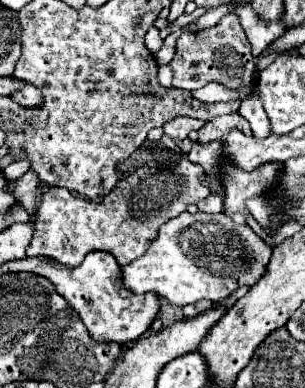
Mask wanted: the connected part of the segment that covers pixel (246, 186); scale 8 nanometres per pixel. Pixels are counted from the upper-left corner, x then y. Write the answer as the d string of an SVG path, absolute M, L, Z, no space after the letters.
M225 163L225 167L221 167L221 183L225 187L227 207L225 213L235 223L245 223L245 215L249 215L249 211L245 209L245 201L265 191L271 191L277 183L277 175L281 175L279 163L265 163L251 173L245 173Z

